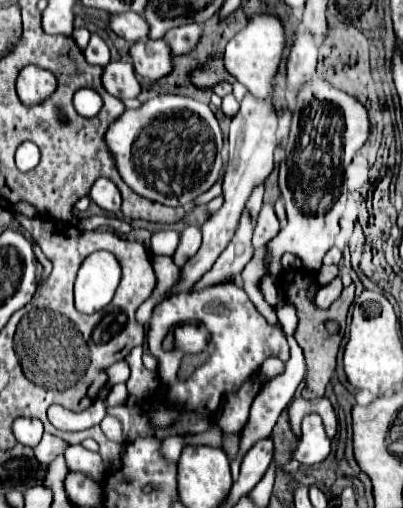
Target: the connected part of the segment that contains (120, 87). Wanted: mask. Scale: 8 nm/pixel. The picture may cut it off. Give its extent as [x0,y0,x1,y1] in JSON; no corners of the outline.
[102,61,142,99]

